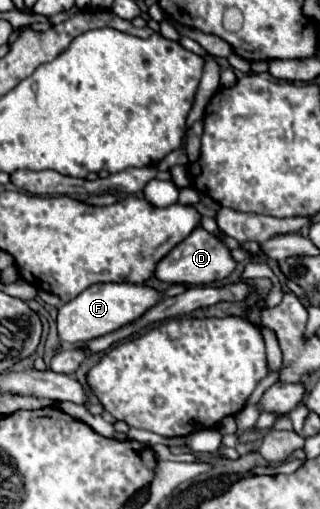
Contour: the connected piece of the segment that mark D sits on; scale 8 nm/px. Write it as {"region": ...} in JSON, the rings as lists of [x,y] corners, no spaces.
{"region":[[[198,226],[186,240],[182,240],[166,258],[160,260],[156,268],[156,278],[168,284],[188,284],[188,286],[208,286],[212,282],[224,280],[236,268],[236,260],[232,258],[232,250],[226,246],[224,238],[206,232]]]}

